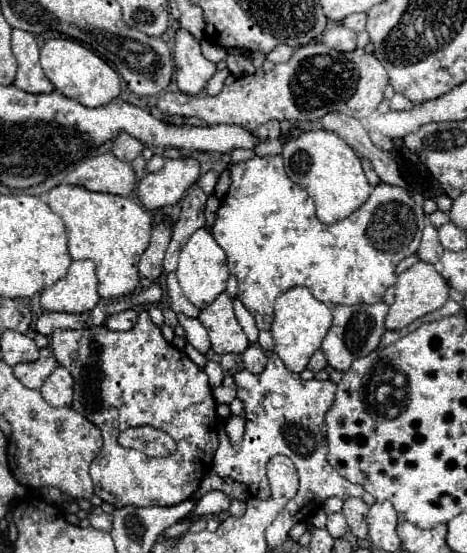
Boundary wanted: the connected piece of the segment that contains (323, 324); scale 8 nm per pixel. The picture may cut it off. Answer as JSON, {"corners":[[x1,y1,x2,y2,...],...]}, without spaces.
{"corners":[[292,287,286,293,282,293,274,305,274,321,270,329,274,337,274,351,290,371,302,373,312,353,320,349,320,343,328,333,330,325,332,325,332,309,314,299,306,287]]}

